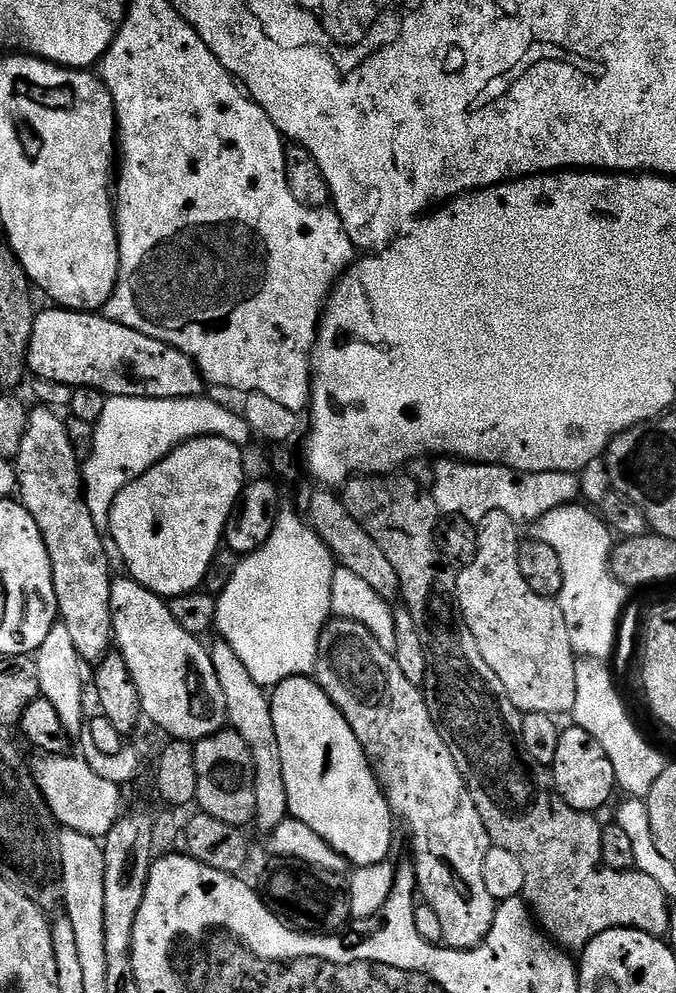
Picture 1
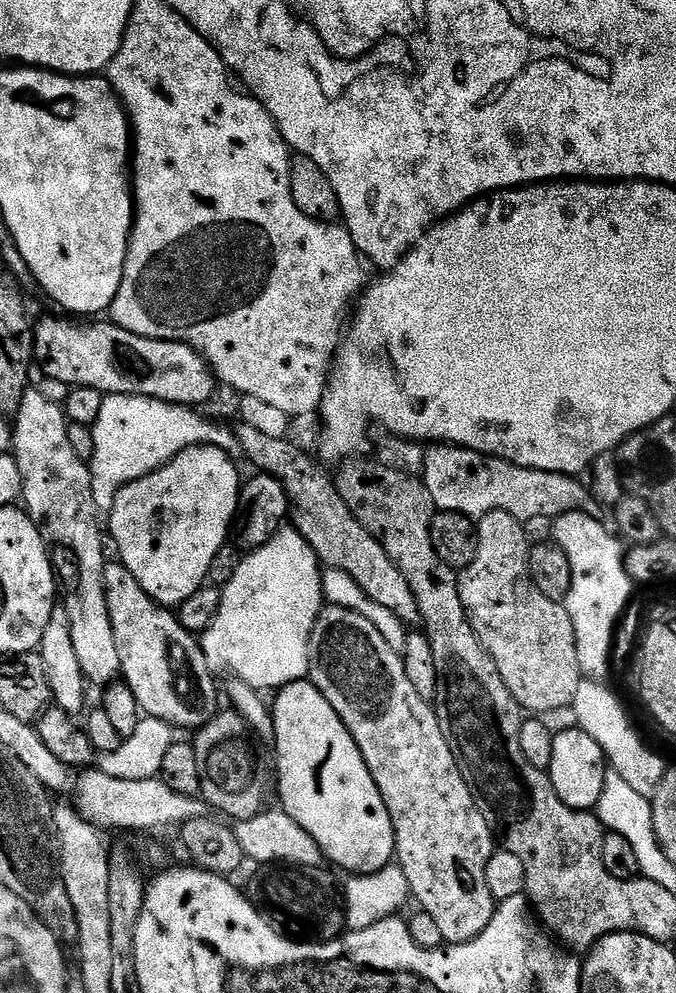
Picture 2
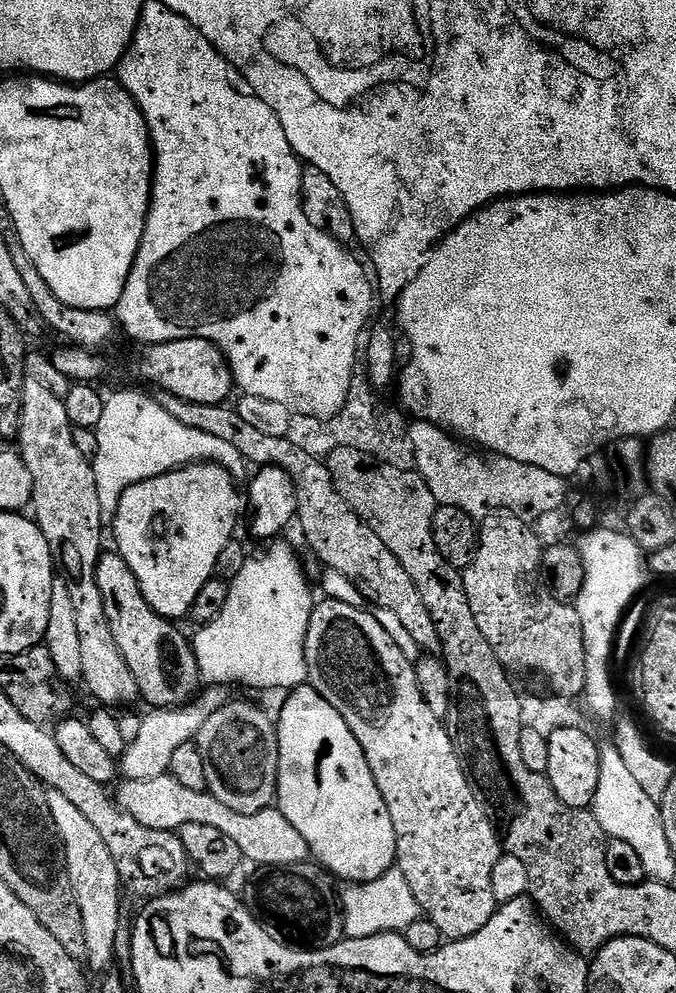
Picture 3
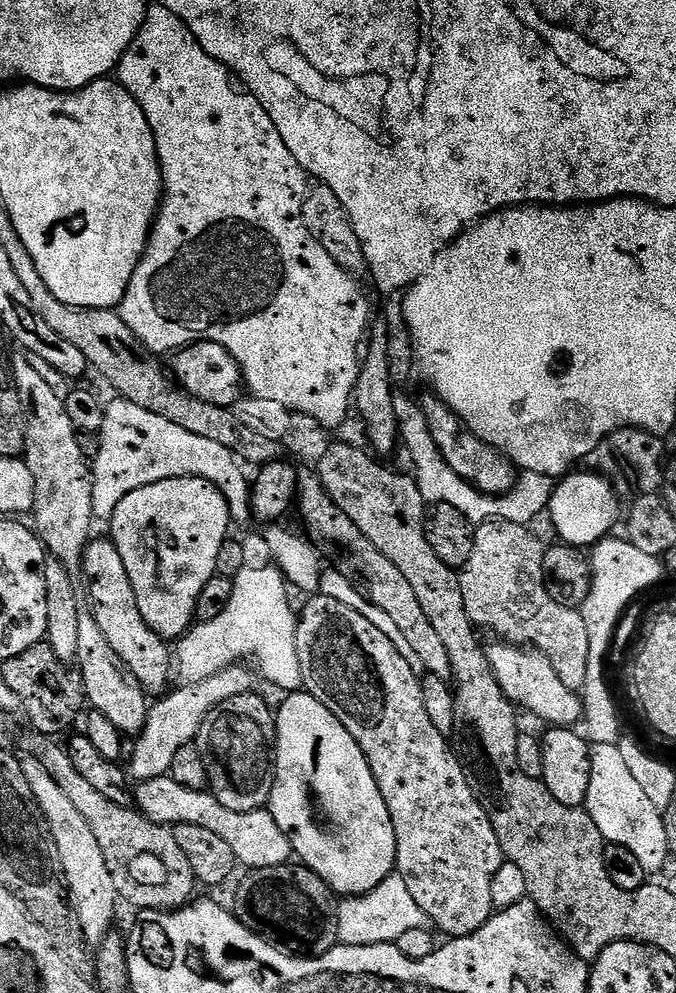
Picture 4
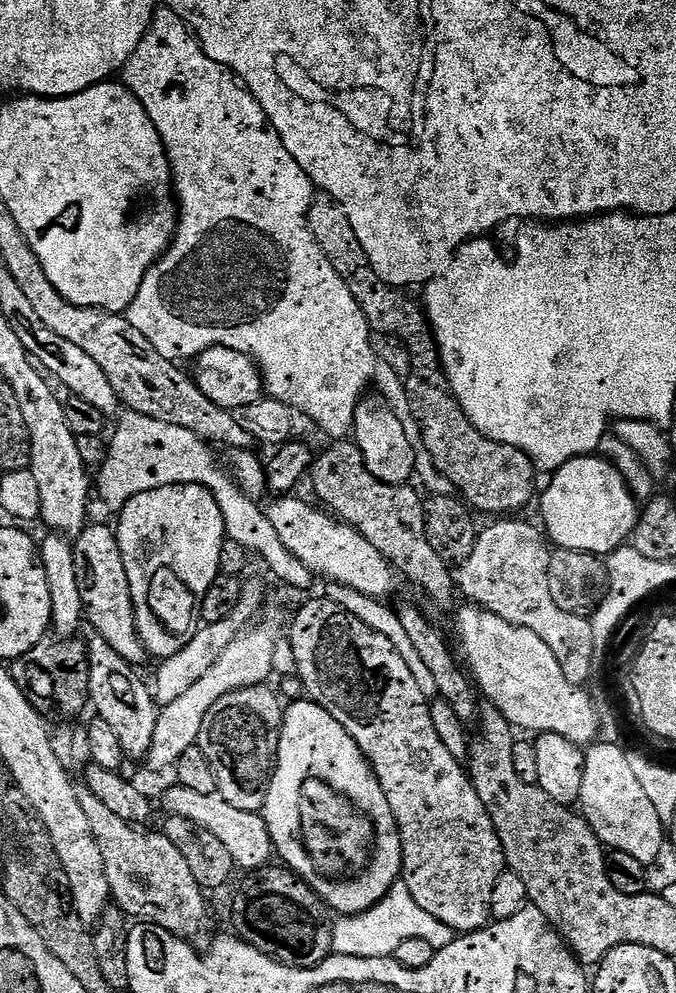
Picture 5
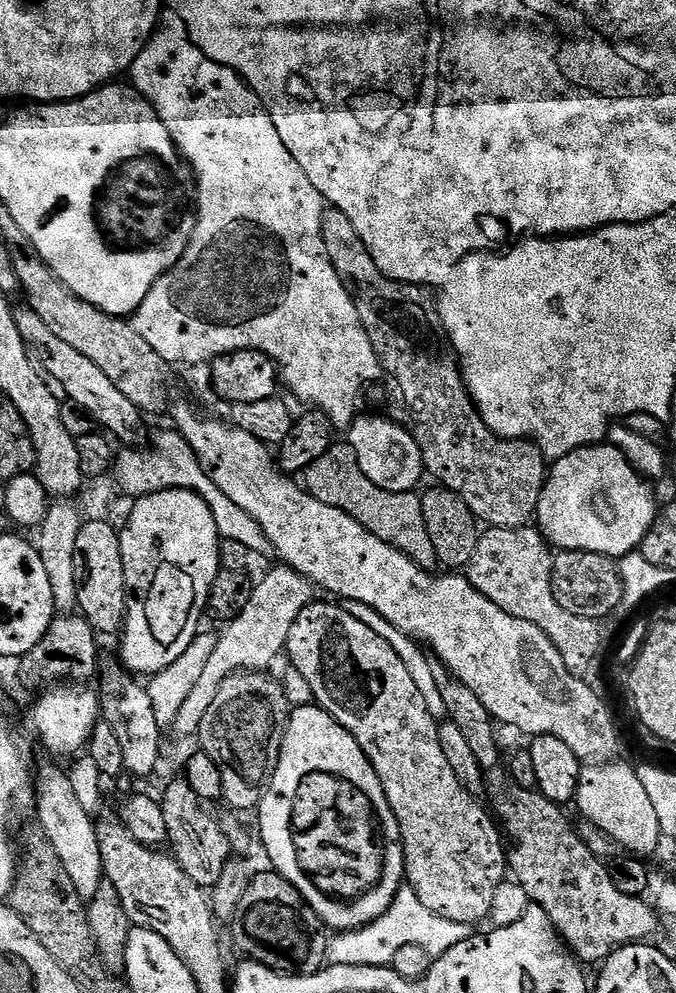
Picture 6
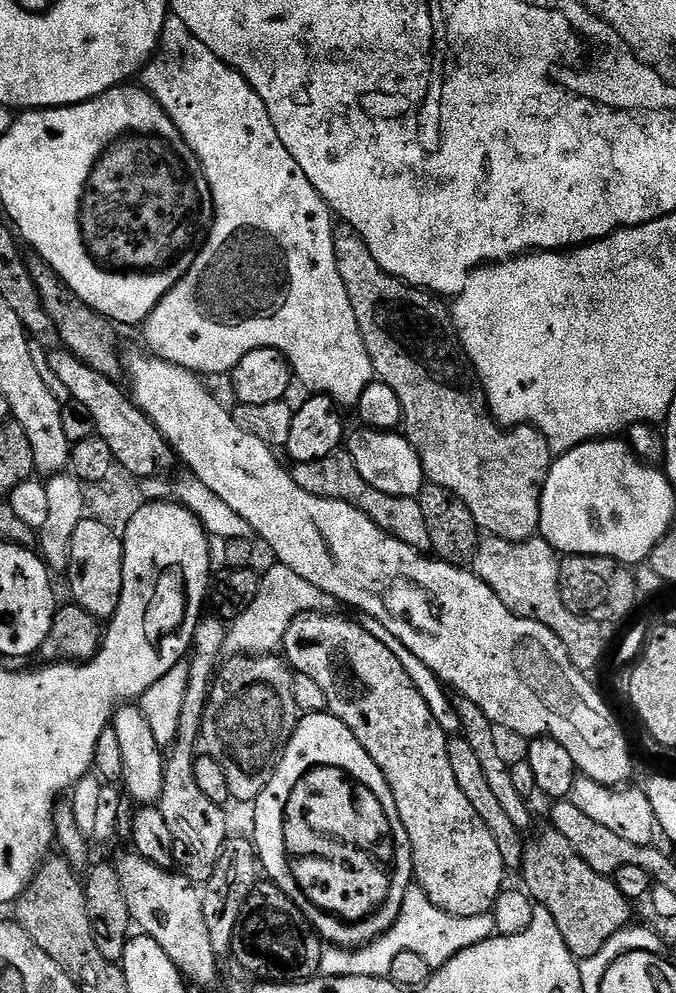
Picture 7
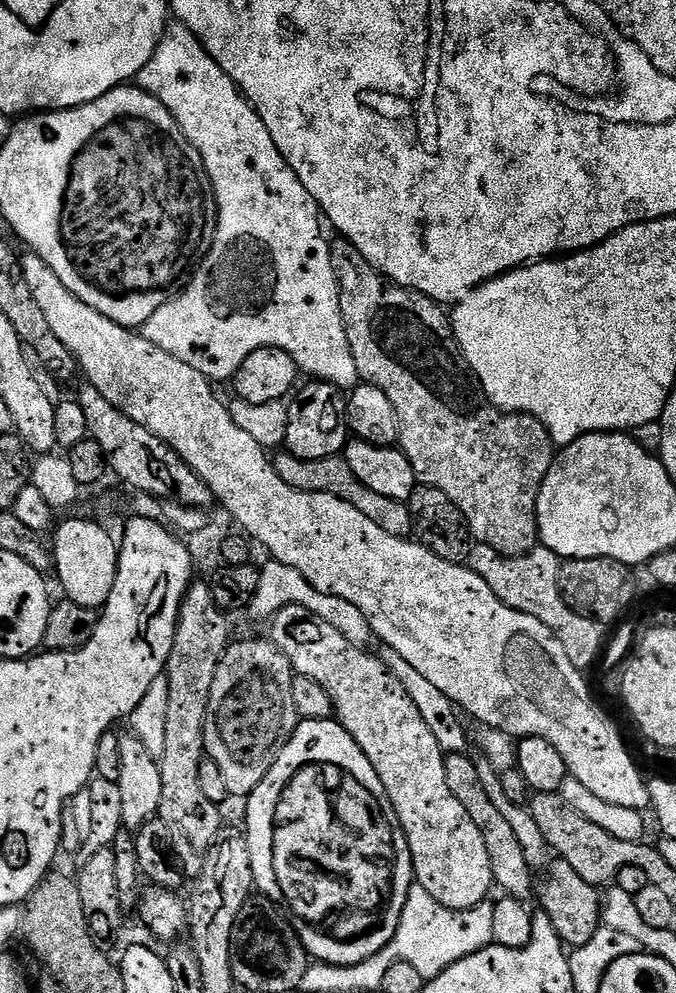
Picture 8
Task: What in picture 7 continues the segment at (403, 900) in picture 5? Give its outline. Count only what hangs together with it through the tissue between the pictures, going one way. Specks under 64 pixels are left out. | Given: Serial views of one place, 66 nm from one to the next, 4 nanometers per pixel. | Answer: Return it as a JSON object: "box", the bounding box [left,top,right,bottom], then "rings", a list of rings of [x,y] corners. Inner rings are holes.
{"box":[319,886,496,977],"rings":[[[413,886],[406,890],[406,898],[402,902],[402,910],[388,932],[371,940],[369,944],[355,948],[339,946],[325,947],[320,959],[319,975],[329,976],[378,976],[387,977],[392,970],[394,958],[403,952],[418,954],[427,962],[429,969],[441,968],[450,958],[454,958],[462,950],[488,940],[496,932],[496,923],[490,914],[481,916],[455,916],[444,912],[430,900],[428,895]]]}

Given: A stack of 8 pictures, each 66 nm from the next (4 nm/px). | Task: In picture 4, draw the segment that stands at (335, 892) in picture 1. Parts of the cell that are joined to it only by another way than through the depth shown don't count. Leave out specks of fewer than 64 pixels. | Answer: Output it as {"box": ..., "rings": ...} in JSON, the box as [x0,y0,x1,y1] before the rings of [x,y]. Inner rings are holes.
{"box":[234,862,338,958],"rings":[[[289,862],[282,866],[270,866],[269,868],[258,868],[247,873],[248,877],[240,884],[240,889],[236,892],[236,905],[234,911],[236,917],[244,923],[244,925],[252,932],[257,932],[264,940],[268,940],[278,948],[284,949],[285,952],[297,958],[311,958],[313,956],[321,956],[326,954],[332,948],[335,948],[338,943],[338,918],[336,917],[336,910],[338,907],[337,897],[334,895],[332,889],[326,886],[326,882],[318,874],[314,874],[314,870],[310,870],[299,862]]]}

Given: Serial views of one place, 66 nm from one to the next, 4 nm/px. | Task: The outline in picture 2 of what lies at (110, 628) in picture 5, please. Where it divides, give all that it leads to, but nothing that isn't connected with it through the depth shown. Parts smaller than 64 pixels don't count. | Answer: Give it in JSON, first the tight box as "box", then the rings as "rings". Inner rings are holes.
{"box":[104,563,218,730],"rings":[[[105,563],[104,589],[122,680],[133,691],[141,713],[177,729],[199,730],[210,723],[218,711],[217,677],[208,667],[201,641],[180,625],[175,611],[152,600],[124,564]]]}

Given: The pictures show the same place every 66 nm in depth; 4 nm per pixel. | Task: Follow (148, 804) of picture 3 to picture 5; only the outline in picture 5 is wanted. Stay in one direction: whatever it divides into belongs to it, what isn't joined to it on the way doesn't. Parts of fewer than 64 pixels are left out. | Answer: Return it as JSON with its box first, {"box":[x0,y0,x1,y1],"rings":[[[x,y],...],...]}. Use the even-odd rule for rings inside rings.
{"box":[164,786,274,869],"rings":[[[172,786],[172,789],[165,794],[164,808],[168,816],[186,818],[203,828],[208,828],[210,834],[214,834],[222,842],[222,846],[230,850],[230,858],[237,869],[263,868],[271,861],[268,859],[273,859],[274,849],[270,830],[260,812],[238,810],[218,794],[197,794],[194,790],[186,790],[179,786]]]}

